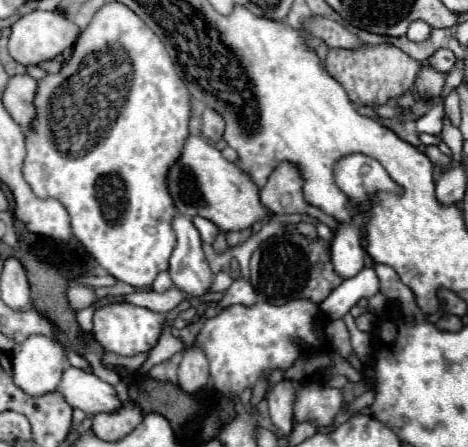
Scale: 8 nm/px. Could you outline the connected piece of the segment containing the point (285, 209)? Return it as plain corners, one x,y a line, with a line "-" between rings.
280,164
280,166
272,172
272,176
268,178
266,186
260,190
260,202
262,202
262,206
264,206
270,214
308,214
308,216
314,216
314,218
318,218
320,222
324,222
324,224
332,230
332,236
334,236
336,230
338,230
338,222
336,222
332,216
324,214
320,208
310,206
310,204
304,200
304,196
302,196
302,178
300,178
300,172
296,170
296,166
292,166
292,164

